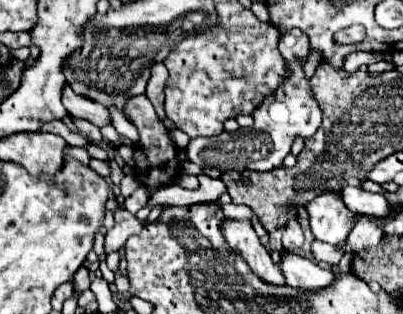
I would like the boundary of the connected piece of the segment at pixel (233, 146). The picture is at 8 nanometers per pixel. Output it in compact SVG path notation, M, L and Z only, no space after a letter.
M294 29L280 35L280 53L284 57L286 67L290 69L290 77L272 93L268 95L252 113L254 125L248 129L238 131L222 131L214 137L198 137L192 139L186 147L188 159L200 167L214 167L218 171L272 171L282 167L284 157L290 153L290 147L296 137L312 137L322 123L322 111L318 101L312 93L310 79L304 75L302 65L308 59L308 37Z

